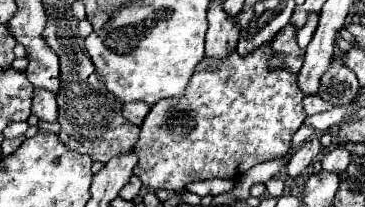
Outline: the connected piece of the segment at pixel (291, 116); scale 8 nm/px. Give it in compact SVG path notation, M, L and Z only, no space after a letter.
M271 41L245 55L239 55L237 49L233 49L225 59L205 57L197 65L197 71L183 95L155 103L141 125L141 137L133 147L133 153L139 159L135 175L143 185L153 191L179 191L199 179L233 179L257 163L283 157L291 147L291 137L301 127L307 113L301 105L305 95L297 85L297 75L287 69L269 69L273 57L275 51L271 49Z

